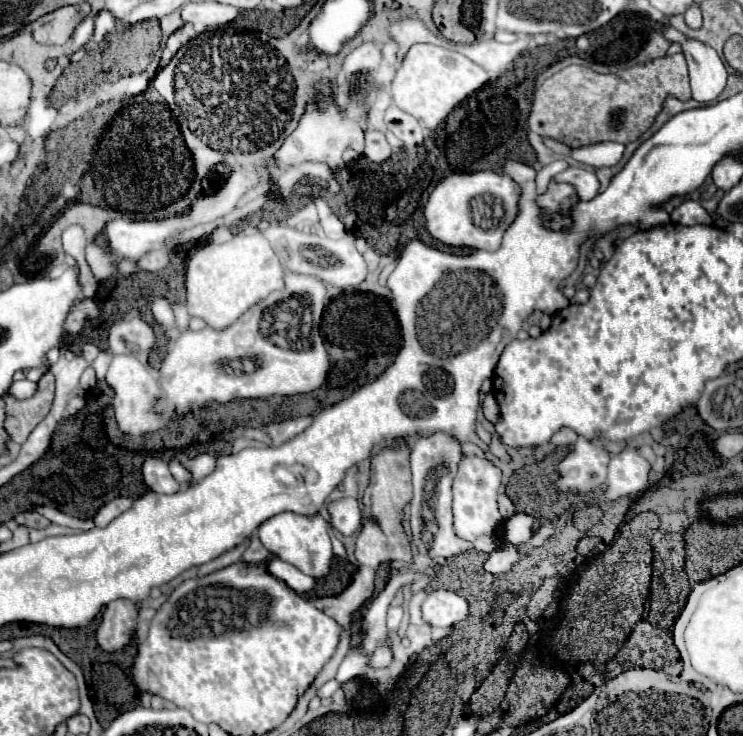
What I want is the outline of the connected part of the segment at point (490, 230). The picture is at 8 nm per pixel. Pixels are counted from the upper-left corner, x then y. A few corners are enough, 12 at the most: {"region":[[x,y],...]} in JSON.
{"region":[[453,172],[423,208],[447,246],[497,250],[517,214],[503,172]]}

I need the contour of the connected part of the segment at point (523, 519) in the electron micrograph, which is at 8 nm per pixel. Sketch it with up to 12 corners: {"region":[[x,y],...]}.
{"region":[[515,512],[507,518],[503,544],[521,544],[539,522],[535,514]]}

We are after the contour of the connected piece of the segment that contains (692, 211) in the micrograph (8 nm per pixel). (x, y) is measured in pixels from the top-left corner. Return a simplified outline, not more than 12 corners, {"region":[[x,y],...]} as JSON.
{"region":[[683,200],[671,212],[675,224],[713,224],[695,200]]}

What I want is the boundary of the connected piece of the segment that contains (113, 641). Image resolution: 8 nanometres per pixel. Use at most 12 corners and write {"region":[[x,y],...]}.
{"region":[[113,600],[95,632],[105,652],[131,644],[139,608],[131,600]]}

